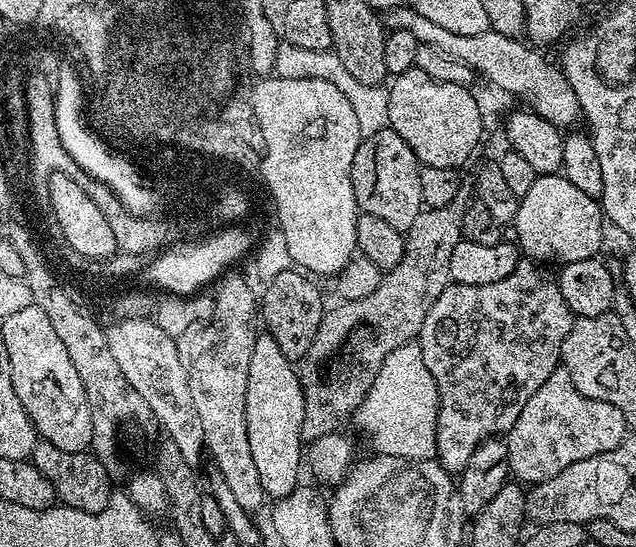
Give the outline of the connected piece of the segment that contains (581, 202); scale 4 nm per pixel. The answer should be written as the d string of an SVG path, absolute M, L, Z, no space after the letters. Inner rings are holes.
M538 175L534 185L530 185L529 191L520 196L518 213L514 224L517 227L517 239L521 252L533 261L539 261L544 265L563 265L574 261L586 261L597 258L601 254L600 246L604 243L604 227L606 219L602 214L602 207L597 200L591 199L582 189L570 185L570 181L559 175Z

